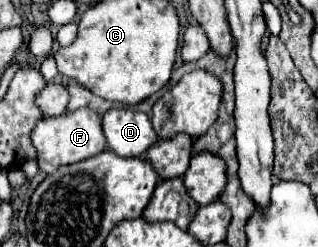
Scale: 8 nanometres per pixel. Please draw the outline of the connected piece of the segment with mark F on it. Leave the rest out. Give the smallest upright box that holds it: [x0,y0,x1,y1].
[31,108,107,174]

